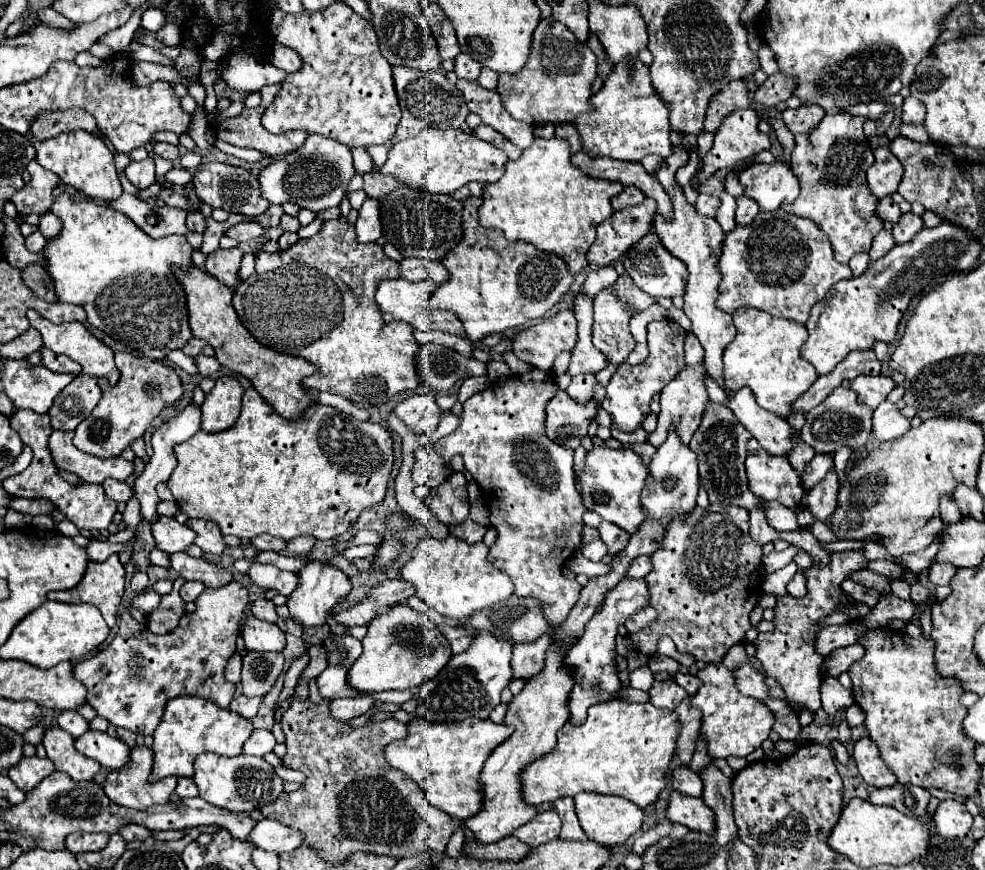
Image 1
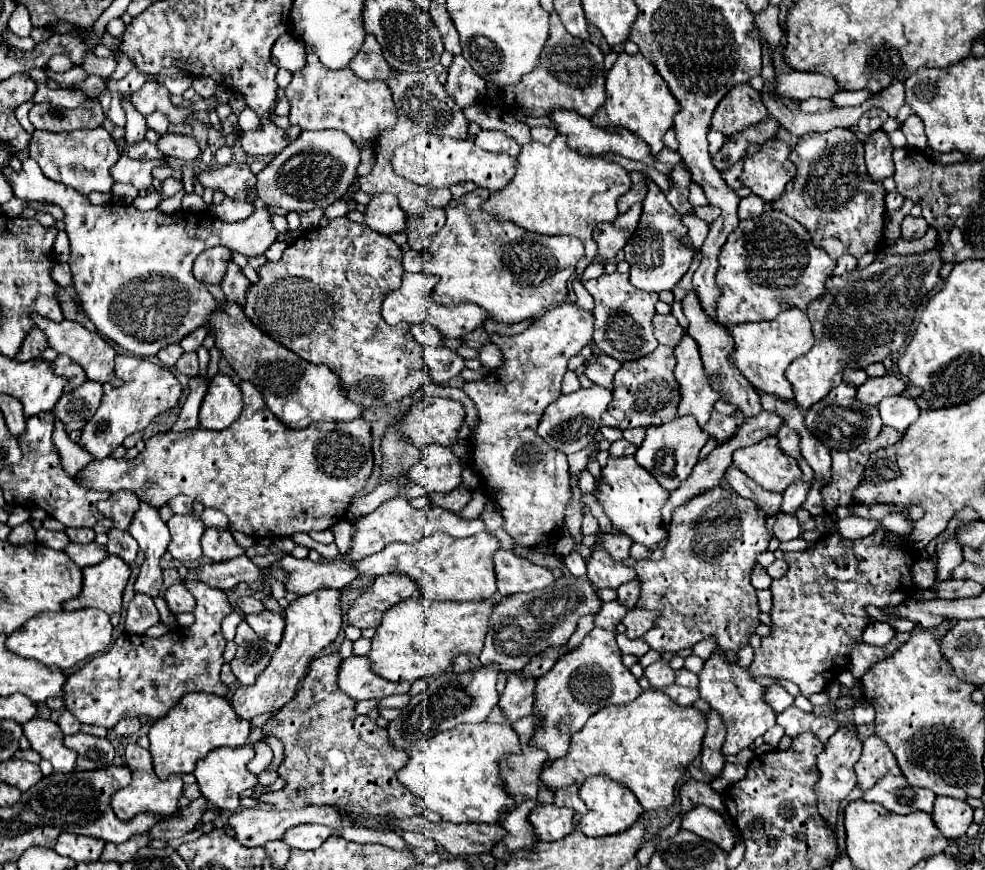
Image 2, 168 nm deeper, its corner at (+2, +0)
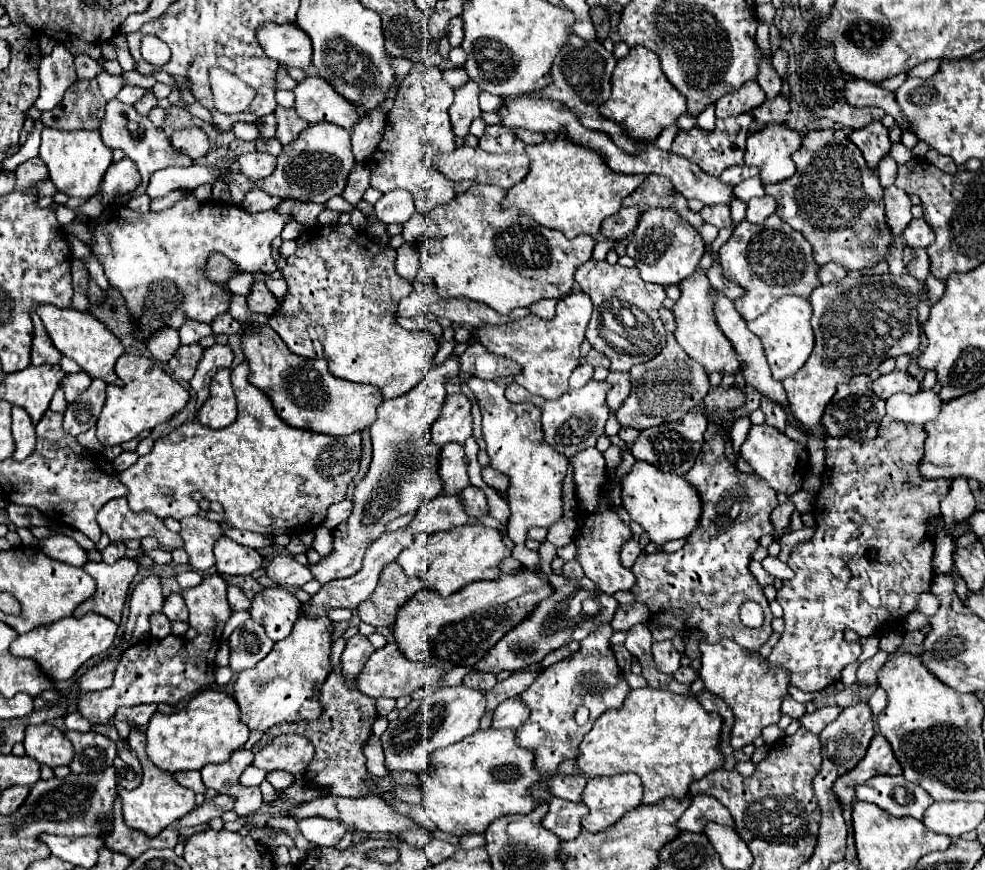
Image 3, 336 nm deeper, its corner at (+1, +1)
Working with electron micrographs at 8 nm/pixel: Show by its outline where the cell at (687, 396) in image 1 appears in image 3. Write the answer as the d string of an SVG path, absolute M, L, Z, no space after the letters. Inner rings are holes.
M697 269L691 277L687 277L685 281L679 283L681 289L681 297L677 299L673 313L675 313L675 321L677 321L677 329L675 329L675 339L679 341L679 345L685 349L685 353L695 359L701 361L705 365L705 369L711 371L723 371L727 373L737 373L739 369L739 359L737 353L733 351L733 345L729 343L729 339L721 333L717 321L715 321L715 309L713 309L713 301L709 297L709 291L713 289L707 273L703 269Z

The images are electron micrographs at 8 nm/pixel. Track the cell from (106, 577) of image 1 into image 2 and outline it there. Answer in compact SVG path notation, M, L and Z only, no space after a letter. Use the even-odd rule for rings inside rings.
M106 556L100 564L96 566L86 566L84 570L84 586L82 586L82 592L74 598L74 600L68 600L64 602L64 610L78 610L78 608L100 608L104 610L112 624L116 626L118 620L120 620L120 612L122 612L122 592L124 592L124 586L130 578L130 566L122 560L122 558L116 558L116 556Z

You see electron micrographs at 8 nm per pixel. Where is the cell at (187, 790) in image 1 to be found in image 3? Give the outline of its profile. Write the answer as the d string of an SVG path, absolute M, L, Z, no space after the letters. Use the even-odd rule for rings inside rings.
M177 771L177 773L173 773L173 779L179 785L183 785L183 787L195 791L195 793L203 793L205 791L205 785L201 781L201 773L199 771Z

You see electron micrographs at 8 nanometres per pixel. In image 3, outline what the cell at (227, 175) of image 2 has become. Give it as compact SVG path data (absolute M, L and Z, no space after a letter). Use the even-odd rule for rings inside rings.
M245 153L239 157L239 165L241 165L241 173L245 173L249 179L259 181L269 177L275 171L277 165L277 157L271 153Z

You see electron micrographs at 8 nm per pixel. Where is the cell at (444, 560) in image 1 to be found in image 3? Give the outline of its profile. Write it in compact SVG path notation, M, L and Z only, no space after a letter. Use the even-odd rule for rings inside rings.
M463 525L433 535L417 533L411 545L399 553L397 563L405 569L409 577L419 577L427 587L447 597L471 581L497 579L499 563L509 555L511 551L497 529L489 529L483 525Z

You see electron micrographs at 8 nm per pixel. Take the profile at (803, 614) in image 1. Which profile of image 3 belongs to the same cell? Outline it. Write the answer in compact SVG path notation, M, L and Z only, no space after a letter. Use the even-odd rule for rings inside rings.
M885 417L881 427L879 427L879 437L871 439L871 441L855 441L855 439L849 439L849 437L827 437L827 467L823 471L823 477L821 477L821 489L819 493L815 495L815 501L813 501L813 515L815 515L815 533L809 541L803 541L799 545L793 547L791 551L791 557L787 561L787 565L795 571L795 577L793 579L787 579L783 581L781 589L777 591L777 601L779 605L783 607L783 619L785 619L785 631L783 631L783 637L781 641L773 647L771 655L767 657L769 665L781 665L783 669L789 669L791 671L791 685L795 685L797 689L801 691L821 691L825 687L829 687L831 683L839 681L841 679L841 671L847 663L853 663L857 661L857 657L861 655L861 643L859 641L845 641L845 631L855 631L859 635L859 639L863 637L869 637L869 635L875 635L879 631L879 627L887 627L891 625L901 625L903 619L909 615L909 613L915 613L917 611L917 601L919 601L919 595L925 593L925 591L931 591L931 579L933 579L933 539L931 539L931 525L929 521L933 517L939 517L939 503L947 497L949 489L951 489L951 481L947 479L929 479L929 477L923 477L919 473L919 463L923 459L923 445L925 445L925 439L927 439L927 433L923 427L917 427L917 425L907 425L907 423L897 423L893 421L891 417Z

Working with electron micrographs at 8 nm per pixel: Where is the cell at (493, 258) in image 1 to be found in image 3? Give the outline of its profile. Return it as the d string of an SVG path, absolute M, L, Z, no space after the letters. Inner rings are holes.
M473 183L467 191L457 193L453 201L441 203L429 213L429 227L417 241L421 253L419 273L435 281L437 293L441 297L467 297L487 303L497 313L509 315L515 307L529 307L541 299L559 299L571 293L571 287L575 283L573 275L585 261L591 259L597 241L589 235L565 239L561 231L547 229L535 223L533 217L525 213L501 207L501 201L505 201L505 193L507 191L501 187Z

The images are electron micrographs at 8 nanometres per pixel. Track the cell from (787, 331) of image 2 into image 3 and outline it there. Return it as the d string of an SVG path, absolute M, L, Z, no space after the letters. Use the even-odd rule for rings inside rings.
M785 295L779 297L767 313L763 313L761 317L757 317L755 321L749 321L747 327L761 339L761 343L765 345L765 355L771 367L773 377L777 377L777 381L783 381L785 377L797 373L801 369L801 365L805 365L807 357L813 351L813 329L811 329L811 303L807 299L801 299L797 295Z

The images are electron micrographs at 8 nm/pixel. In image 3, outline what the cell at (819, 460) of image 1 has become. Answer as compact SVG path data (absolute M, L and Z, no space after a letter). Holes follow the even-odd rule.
M787 501L787 503L781 503L773 513L771 513L771 521L773 521L773 529L775 529L775 539L781 537L781 533L785 529L789 529L789 519L791 519L791 513L795 511L793 503Z

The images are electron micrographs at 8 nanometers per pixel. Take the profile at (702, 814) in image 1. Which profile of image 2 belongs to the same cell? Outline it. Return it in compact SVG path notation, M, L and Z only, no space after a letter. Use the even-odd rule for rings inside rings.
M694 806L682 816L682 830L690 830L700 834L702 838L716 842L722 850L730 852L734 848L734 836L724 826L722 816L706 806Z

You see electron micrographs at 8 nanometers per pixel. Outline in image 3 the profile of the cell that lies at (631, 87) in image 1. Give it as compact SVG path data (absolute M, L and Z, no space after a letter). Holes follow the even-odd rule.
M641 45L631 47L629 55L617 61L611 85L611 99L601 105L601 115L617 121L629 131L629 135L637 139L653 141L667 125L675 123L687 111L685 97L677 89L673 89L673 85L661 71L659 57Z

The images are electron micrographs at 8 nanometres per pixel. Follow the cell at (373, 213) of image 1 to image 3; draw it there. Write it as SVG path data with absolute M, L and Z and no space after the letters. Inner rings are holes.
M395 189L395 191L383 193L383 197L375 203L375 215L387 225L389 223L403 225L413 213L415 213L413 195L405 189Z

